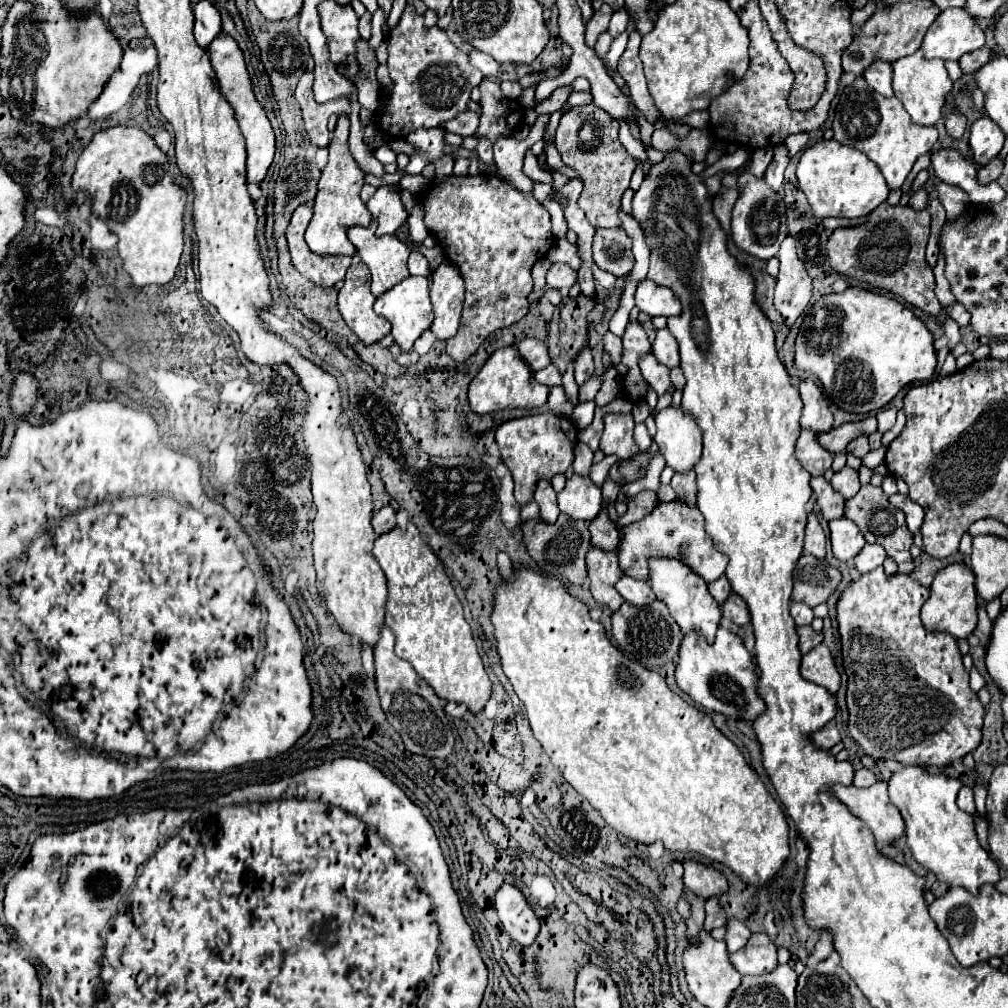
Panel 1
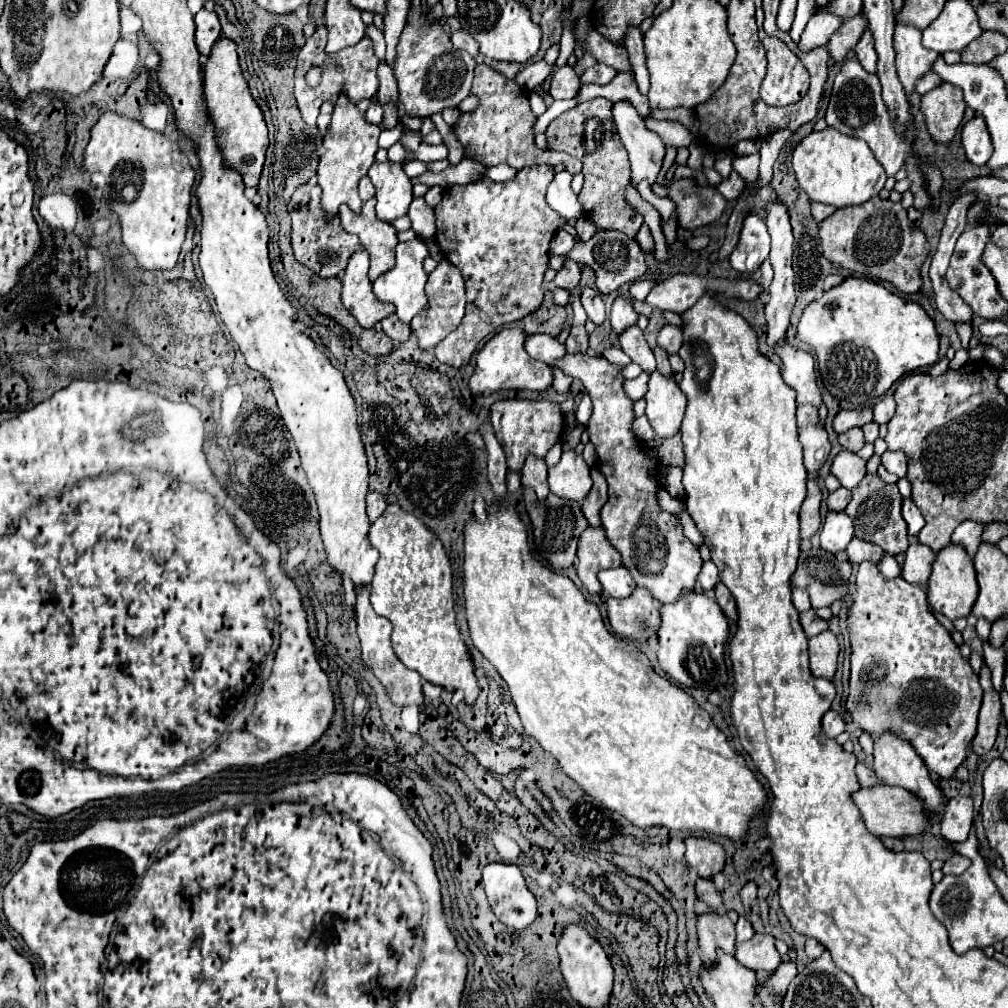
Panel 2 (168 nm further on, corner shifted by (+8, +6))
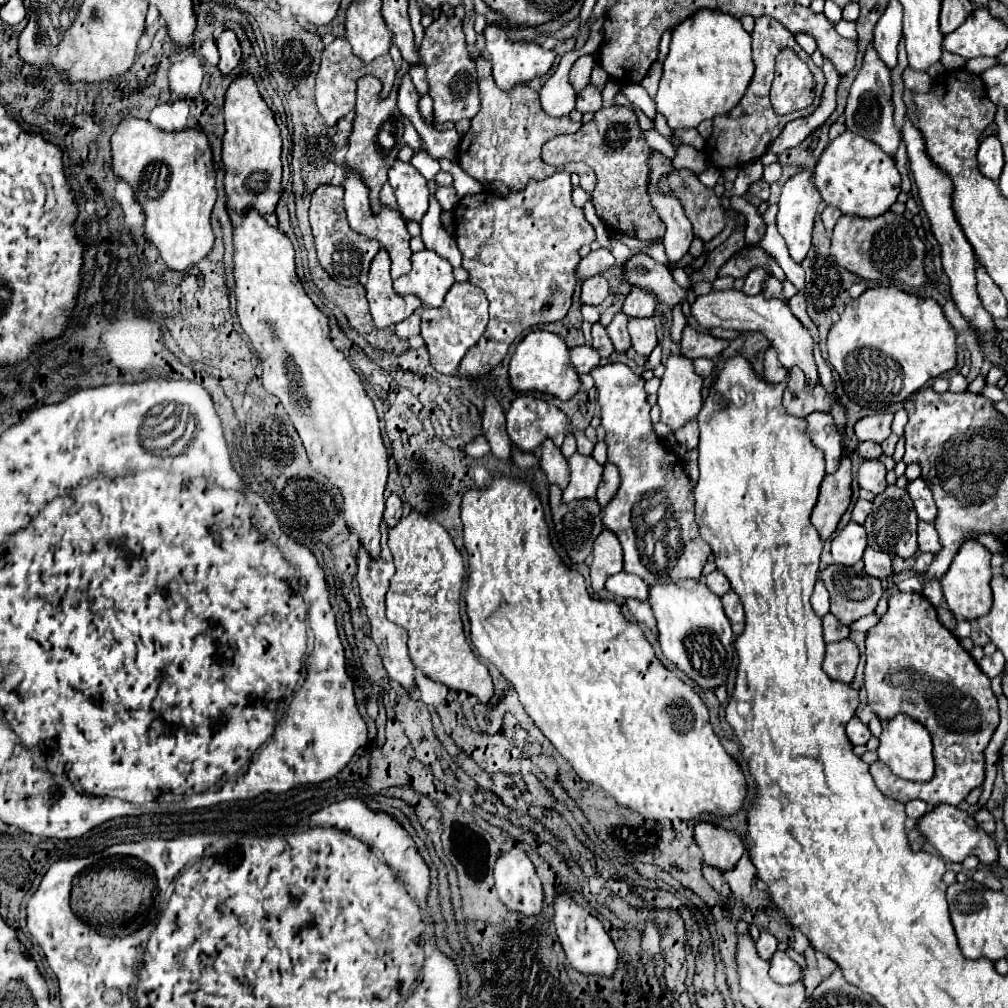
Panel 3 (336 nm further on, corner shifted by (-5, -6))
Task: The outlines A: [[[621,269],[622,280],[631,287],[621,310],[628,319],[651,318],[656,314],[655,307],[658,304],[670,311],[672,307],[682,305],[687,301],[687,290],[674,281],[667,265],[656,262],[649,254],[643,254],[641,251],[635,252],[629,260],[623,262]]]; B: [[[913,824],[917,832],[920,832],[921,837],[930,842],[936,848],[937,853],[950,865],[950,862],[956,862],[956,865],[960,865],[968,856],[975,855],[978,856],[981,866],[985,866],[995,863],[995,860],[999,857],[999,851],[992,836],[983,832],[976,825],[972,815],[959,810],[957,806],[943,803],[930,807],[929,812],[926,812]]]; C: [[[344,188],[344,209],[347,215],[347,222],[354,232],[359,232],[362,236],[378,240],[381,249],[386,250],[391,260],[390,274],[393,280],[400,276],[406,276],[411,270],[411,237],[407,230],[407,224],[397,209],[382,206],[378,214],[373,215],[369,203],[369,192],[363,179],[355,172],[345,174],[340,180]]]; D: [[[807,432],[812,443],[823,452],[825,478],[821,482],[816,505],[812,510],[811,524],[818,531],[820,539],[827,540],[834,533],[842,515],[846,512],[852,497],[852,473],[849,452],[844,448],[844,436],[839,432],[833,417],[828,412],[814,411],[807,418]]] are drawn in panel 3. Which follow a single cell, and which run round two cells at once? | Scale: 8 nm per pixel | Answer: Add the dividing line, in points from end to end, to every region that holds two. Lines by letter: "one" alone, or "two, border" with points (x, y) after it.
A: two, border (631, 287), (636, 285), (646, 289), (656, 297), (658, 303)
B: one
C: one
D: two, border (844, 448), (838, 467), (825, 475)

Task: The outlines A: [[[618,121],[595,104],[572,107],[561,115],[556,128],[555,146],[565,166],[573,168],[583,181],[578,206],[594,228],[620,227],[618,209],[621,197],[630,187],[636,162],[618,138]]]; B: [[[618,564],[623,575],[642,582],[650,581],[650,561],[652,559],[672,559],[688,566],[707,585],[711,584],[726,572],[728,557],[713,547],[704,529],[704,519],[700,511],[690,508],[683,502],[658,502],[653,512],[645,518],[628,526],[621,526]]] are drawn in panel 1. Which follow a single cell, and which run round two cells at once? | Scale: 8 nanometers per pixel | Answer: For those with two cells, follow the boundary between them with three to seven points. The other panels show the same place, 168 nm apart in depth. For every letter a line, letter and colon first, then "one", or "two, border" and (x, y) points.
A: one
B: one

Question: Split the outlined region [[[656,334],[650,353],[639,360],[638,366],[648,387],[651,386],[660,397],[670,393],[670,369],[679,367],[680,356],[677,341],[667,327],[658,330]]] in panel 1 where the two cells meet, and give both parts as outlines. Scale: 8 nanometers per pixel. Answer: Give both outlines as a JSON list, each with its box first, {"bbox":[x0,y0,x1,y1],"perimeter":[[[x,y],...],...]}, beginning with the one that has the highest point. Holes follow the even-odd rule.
[{"bbox":[650,327,680,369],"perimeter":[[[667,327],[658,330],[656,334],[656,338],[651,344],[650,354],[653,354],[656,361],[667,369],[679,367],[680,356],[674,335],[671,335]]]},{"bbox":[638,353,672,397],"perimeter":[[[648,353],[646,357],[641,358],[638,366],[643,378],[647,381],[648,387],[651,386],[657,392],[658,397],[670,393],[672,388],[670,369],[660,365],[653,354]]]}]

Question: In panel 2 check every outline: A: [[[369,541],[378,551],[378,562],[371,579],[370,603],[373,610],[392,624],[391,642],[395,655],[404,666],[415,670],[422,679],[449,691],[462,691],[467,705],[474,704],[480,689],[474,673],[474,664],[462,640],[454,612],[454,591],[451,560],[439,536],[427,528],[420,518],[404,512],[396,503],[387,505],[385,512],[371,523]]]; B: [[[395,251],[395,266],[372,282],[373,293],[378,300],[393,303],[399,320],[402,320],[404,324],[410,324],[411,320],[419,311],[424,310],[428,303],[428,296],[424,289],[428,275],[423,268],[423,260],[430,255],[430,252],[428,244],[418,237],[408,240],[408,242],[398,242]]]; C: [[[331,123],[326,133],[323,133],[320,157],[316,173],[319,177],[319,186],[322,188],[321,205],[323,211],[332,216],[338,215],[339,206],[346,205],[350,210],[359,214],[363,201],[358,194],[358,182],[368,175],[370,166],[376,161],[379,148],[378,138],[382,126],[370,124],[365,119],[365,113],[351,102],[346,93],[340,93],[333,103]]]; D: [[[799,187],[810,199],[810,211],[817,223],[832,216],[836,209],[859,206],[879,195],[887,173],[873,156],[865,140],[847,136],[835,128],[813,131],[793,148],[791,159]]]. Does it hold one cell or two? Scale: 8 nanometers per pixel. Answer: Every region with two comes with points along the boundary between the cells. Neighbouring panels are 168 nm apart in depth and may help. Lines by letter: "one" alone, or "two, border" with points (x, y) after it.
A: one
B: one
C: one
D: two, border (810, 201), (829, 203), (836, 208)

